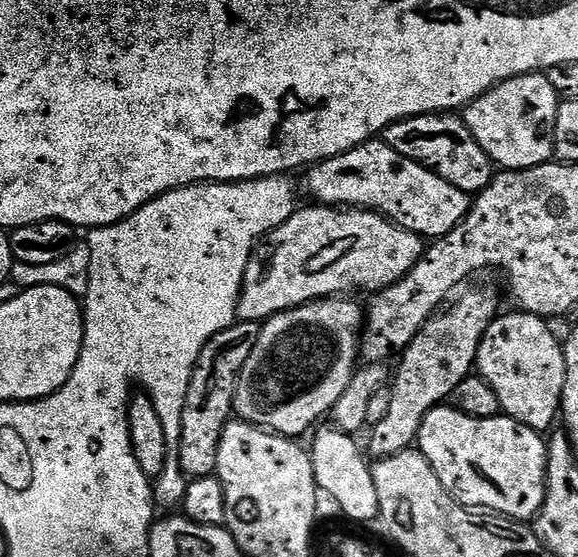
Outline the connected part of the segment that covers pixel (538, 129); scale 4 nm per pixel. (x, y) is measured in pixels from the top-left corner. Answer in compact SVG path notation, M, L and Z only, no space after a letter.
M546 74L518 75L509 81L498 83L481 98L467 104L461 118L466 123L469 133L477 137L477 145L485 149L492 163L508 171L524 171L555 159L555 130L560 102L561 96L555 92Z

